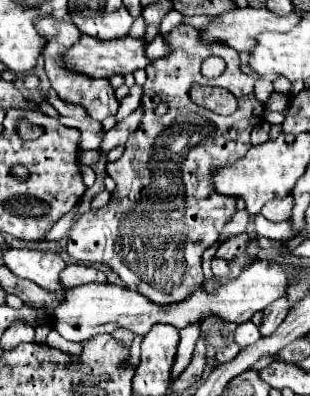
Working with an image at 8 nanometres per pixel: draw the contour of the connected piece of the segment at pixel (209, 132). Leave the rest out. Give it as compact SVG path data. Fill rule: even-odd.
M180 23L178 27L174 27L166 35L166 41L172 47L170 55L156 59L154 65L146 69L148 79L144 83L144 97L142 97L142 107L144 107L142 125L130 135L130 141L126 141L124 155L118 161L108 163L106 167L108 175L116 181L116 191L112 193L112 201L106 207L80 215L68 233L68 247L66 247L70 257L74 257L76 261L84 261L84 263L98 261L98 263L110 265L120 275L120 279L124 281L128 289L164 307L188 299L196 289L202 287L202 281L204 281L202 253L218 241L220 231L236 213L236 199L214 193L212 171L222 165L242 159L252 147L250 131L254 127L254 119L256 119L256 125L262 123L264 119L264 105L256 101L254 97L254 77L242 73L240 57L236 49L228 47L226 43L206 45L198 29L186 23ZM212 55L218 55L226 61L226 71L216 79L208 79L200 73L202 61ZM194 83L220 85L228 89L236 99L240 99L238 109L232 115L222 117L218 113L212 113L204 107L190 103L188 91ZM160 103L168 105L168 113L164 115L154 113L154 109Z

